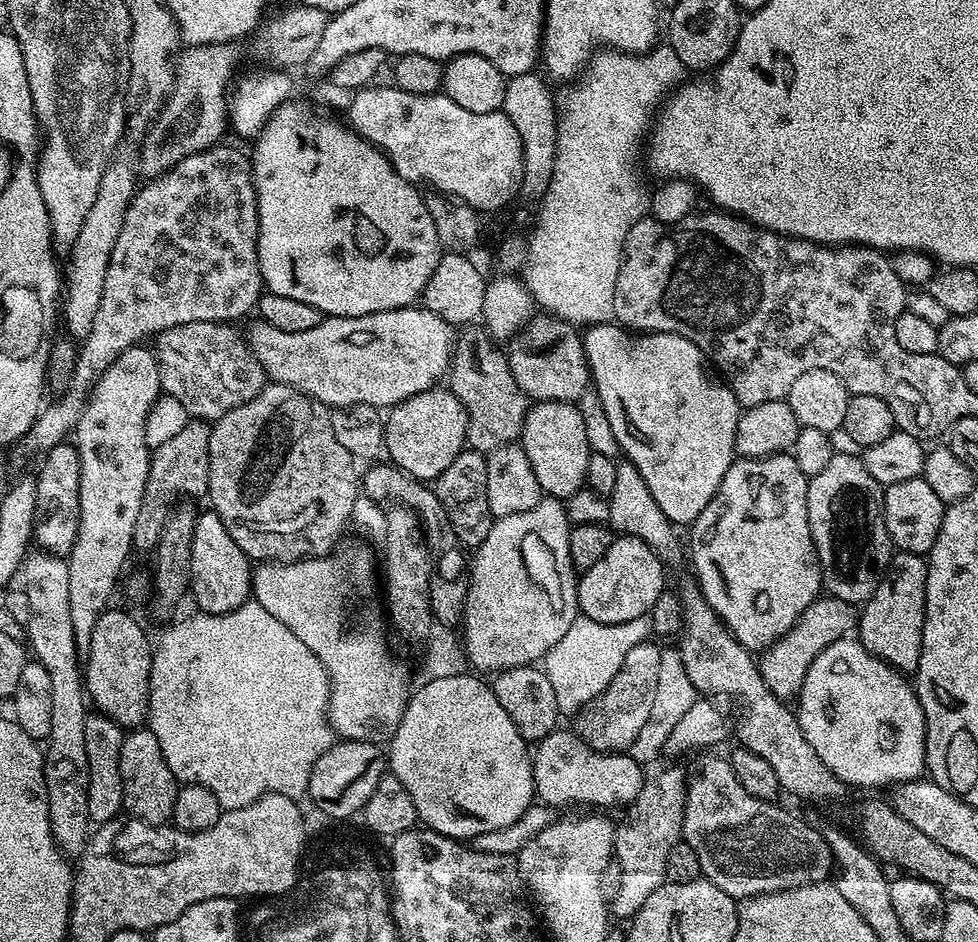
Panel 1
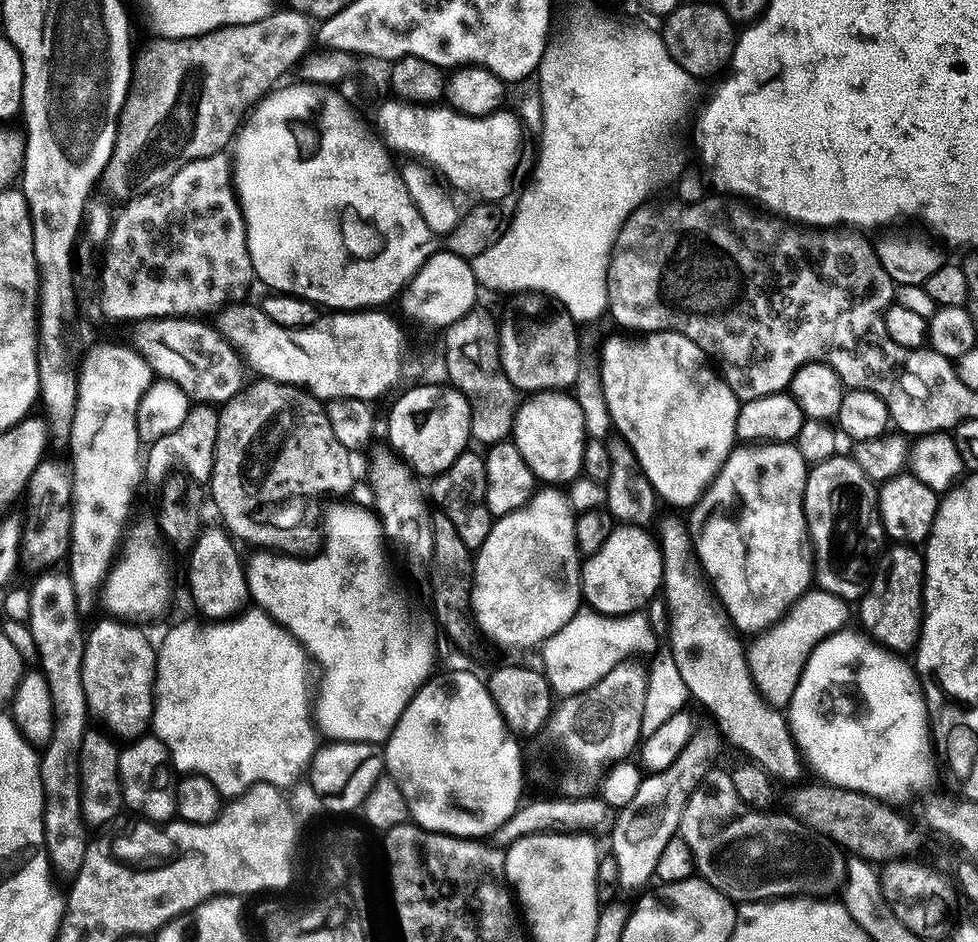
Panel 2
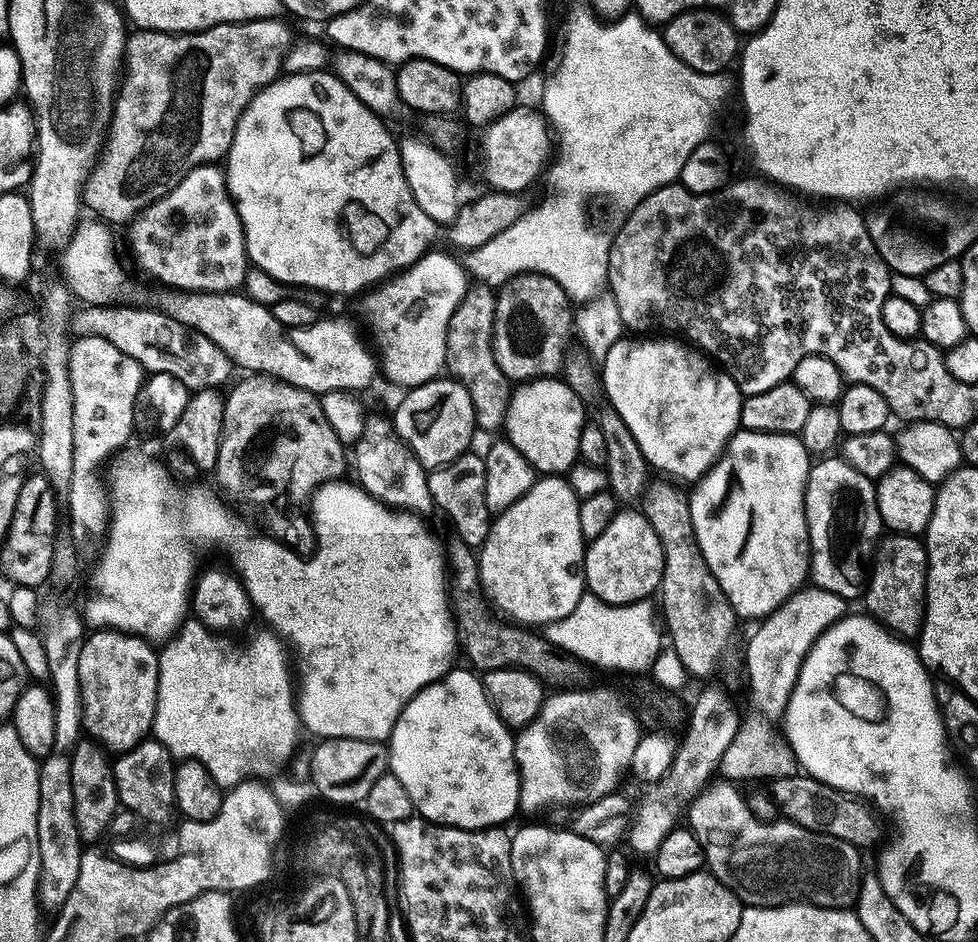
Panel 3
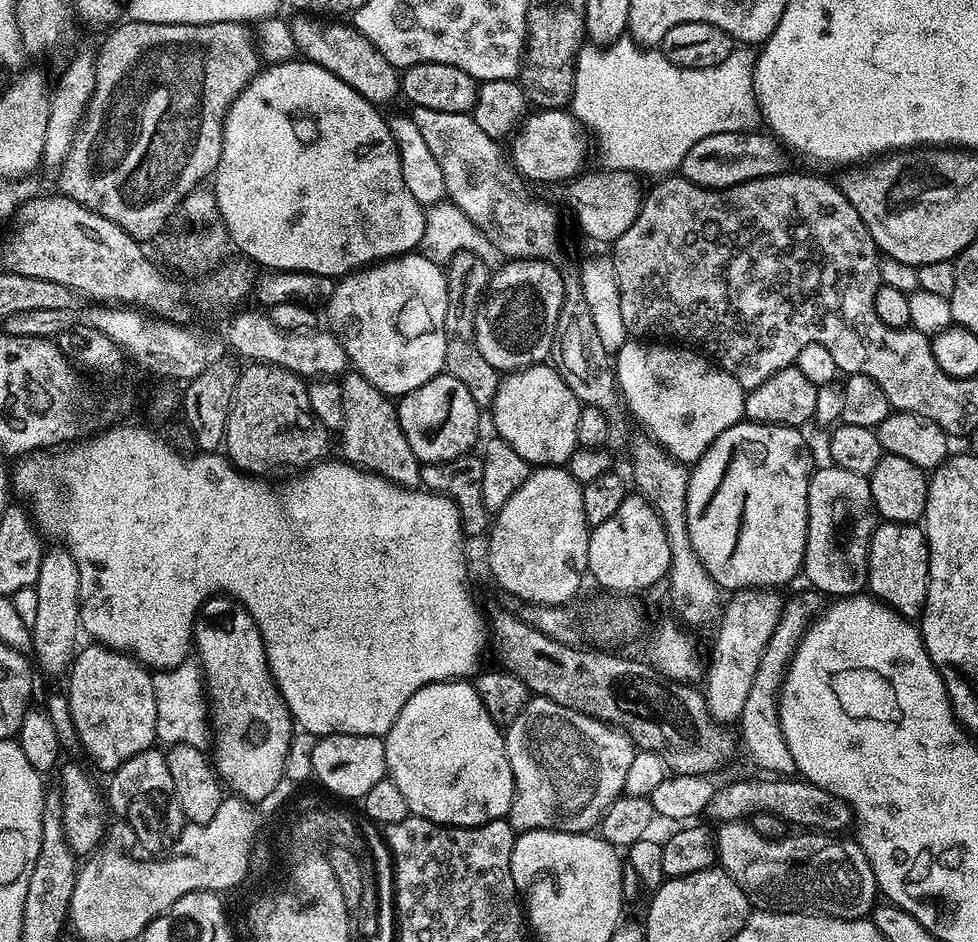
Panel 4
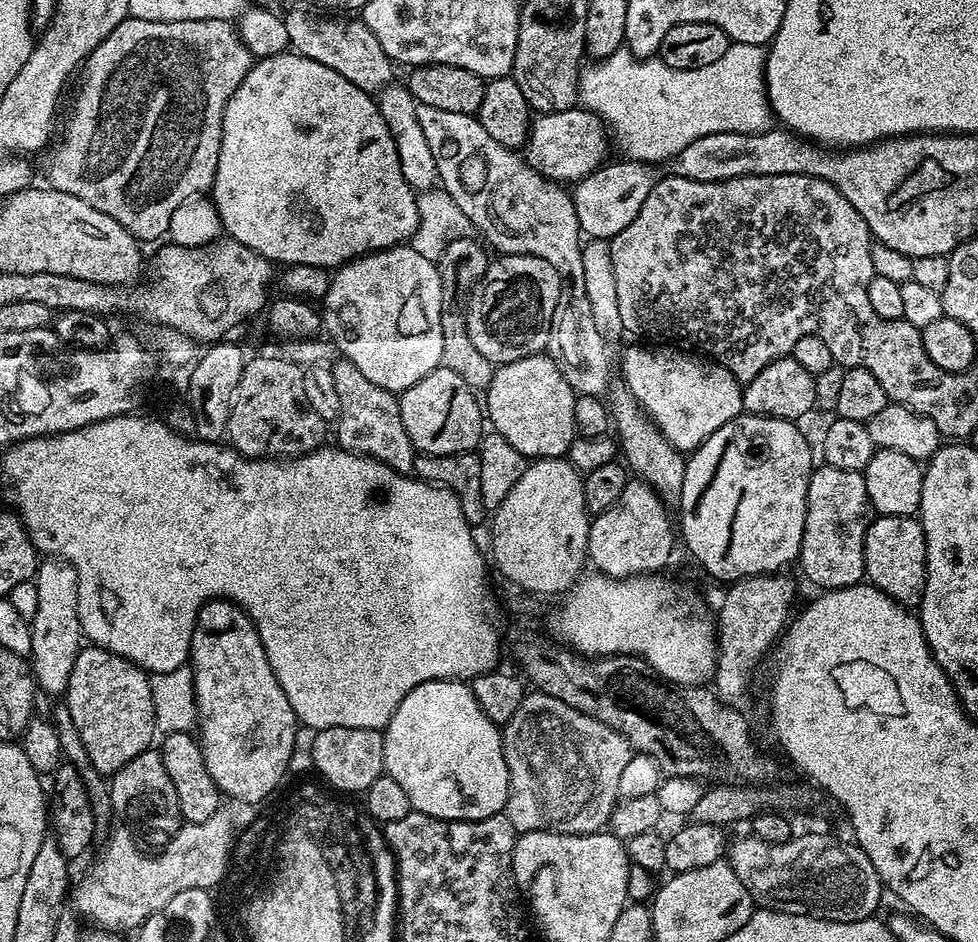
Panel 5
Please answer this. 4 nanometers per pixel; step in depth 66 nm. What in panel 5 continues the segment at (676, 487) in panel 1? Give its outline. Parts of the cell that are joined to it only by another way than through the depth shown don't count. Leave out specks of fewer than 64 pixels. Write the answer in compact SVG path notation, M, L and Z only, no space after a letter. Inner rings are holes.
M676 346L664 347L668 348L626 349L622 381L676 451L691 454L714 430L744 412L742 385L728 368L711 358L679 352L672 348Z

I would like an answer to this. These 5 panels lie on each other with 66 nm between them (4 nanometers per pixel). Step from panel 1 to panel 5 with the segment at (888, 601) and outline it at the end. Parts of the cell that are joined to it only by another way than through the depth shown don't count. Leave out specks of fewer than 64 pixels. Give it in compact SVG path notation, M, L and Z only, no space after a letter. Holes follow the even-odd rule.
M881 516L871 521L864 535L864 574L867 583L905 606L919 605L928 577L926 534L916 516Z

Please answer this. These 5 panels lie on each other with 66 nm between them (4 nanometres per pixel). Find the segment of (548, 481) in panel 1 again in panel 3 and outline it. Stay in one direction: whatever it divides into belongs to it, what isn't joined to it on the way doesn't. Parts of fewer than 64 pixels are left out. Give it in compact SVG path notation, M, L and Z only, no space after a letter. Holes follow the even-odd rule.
M542 376L538 380L525 380L513 387L503 431L506 433L506 439L520 451L526 462L532 464L537 473L564 474L577 462L580 455L578 438L582 438L582 430L586 423L584 409L586 409L585 402L580 400L564 378Z

